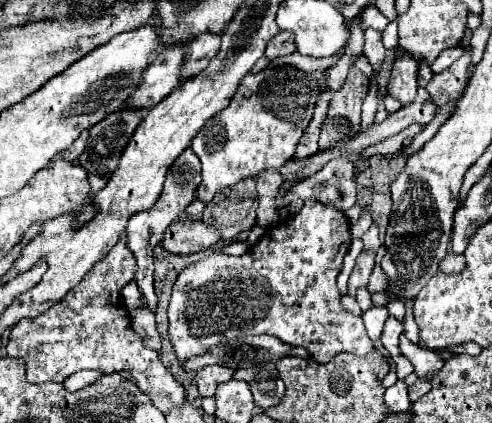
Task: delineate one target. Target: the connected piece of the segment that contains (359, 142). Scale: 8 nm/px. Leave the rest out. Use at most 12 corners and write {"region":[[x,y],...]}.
{"region":[[427,89],[383,123],[357,133],[339,149],[361,153],[411,123],[427,125],[437,111]]}

